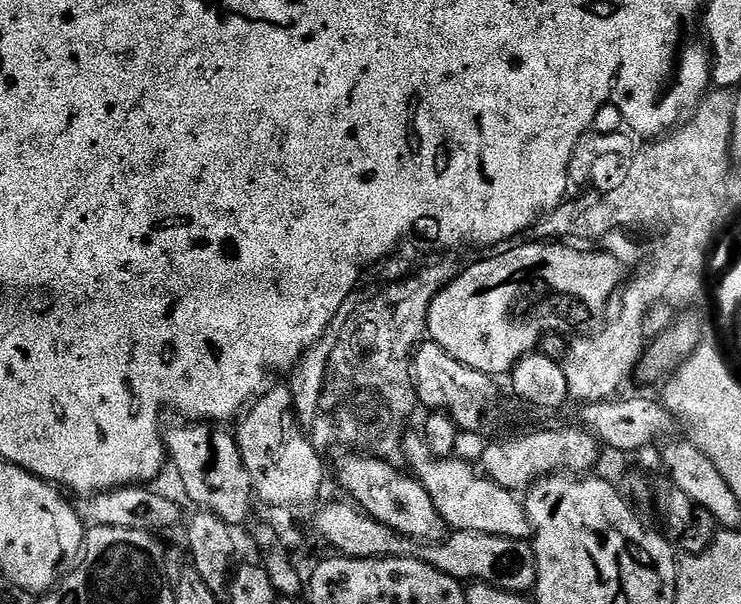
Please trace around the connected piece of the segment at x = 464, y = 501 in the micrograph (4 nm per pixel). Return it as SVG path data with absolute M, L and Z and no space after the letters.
M420 434L409 435L402 445L402 452L403 455L408 455L407 467L420 481L426 494L430 494L438 514L449 529L505 536L515 540L528 540L532 536L532 523L526 514L521 497L515 492L507 492L493 480L478 474L475 463L472 465L464 460L456 460L457 458L436 457Z

